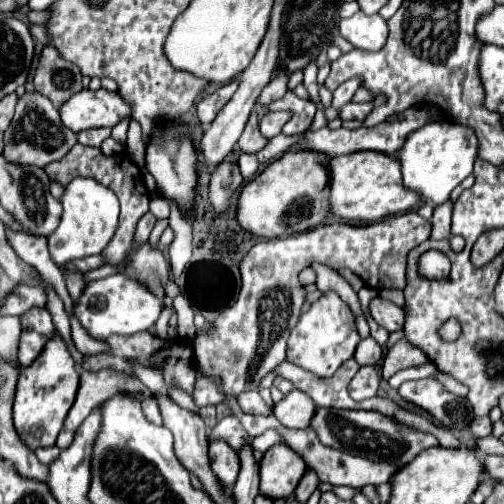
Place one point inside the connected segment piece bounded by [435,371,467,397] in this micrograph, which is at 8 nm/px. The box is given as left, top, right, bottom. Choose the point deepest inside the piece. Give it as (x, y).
(453, 385)

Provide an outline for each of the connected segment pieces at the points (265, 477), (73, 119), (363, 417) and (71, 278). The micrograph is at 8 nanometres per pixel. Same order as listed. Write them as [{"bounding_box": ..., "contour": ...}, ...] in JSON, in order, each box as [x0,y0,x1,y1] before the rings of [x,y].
[{"bounding_box":[259,443,307,497],"contour":[[[277,443],[263,455],[259,463],[259,489],[267,497],[289,497],[297,489],[305,471],[307,465],[303,457],[289,445]]]},{"bounding_box":[61,89,131,133],"contour":[[[83,89],[61,107],[63,125],[75,133],[93,127],[115,127],[123,119],[131,119],[131,107],[119,91]]]},{"bounding_box":[311,407,437,463],"contour":[[[317,407],[311,429],[317,433],[319,441],[323,445],[341,449],[351,455],[359,455],[371,461],[401,461],[409,463],[413,461],[423,449],[437,445],[437,439],[433,435],[425,435],[419,431],[413,431],[411,427],[401,427],[393,419],[377,413],[377,411],[351,411],[351,409],[327,409]]]},{"bounding_box":[65,273,85,299],"contour":[[[69,273],[65,281],[67,281],[67,289],[69,289],[71,297],[73,297],[73,299],[77,299],[77,297],[81,295],[83,287],[85,287],[85,281],[81,279],[81,273]]]}]

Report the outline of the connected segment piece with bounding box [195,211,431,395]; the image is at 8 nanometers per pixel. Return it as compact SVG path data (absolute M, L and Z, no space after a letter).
M415 211L393 215L367 225L329 223L307 233L297 233L281 239L267 239L251 247L241 261L241 291L237 301L221 311L213 321L213 331L195 339L195 357L199 367L209 375L223 377L223 391L239 395L241 391L257 389L259 381L285 359L289 331L301 315L305 299L303 285L297 275L311 261L333 269L351 269L371 289L400 289L407 285L407 253L429 239L431 223Z

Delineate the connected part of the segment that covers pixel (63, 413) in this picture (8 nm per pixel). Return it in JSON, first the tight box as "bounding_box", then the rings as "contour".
{"bounding_box":[13,335,79,451],"contour":[[[55,335],[43,349],[43,353],[33,361],[33,365],[25,367],[17,381],[17,393],[13,403],[13,425],[15,431],[31,451],[39,447],[53,447],[57,435],[65,423],[69,407],[73,405],[77,393],[79,373],[75,369],[75,361],[67,351],[67,345],[59,335]]]}

